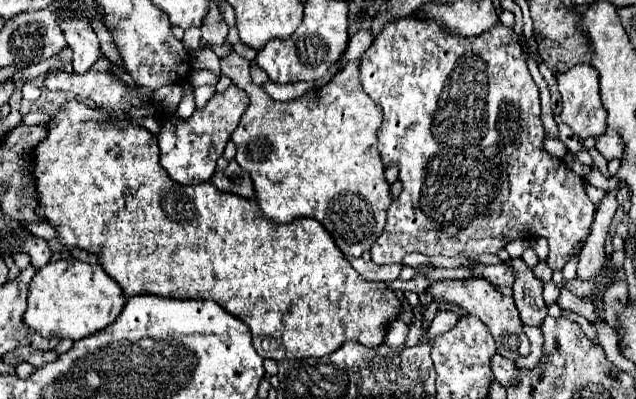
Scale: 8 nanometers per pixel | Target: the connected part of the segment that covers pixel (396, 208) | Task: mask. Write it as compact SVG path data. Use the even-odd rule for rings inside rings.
M407 16L393 18L383 26L383 30L375 38L373 46L361 56L361 84L363 84L365 92L383 110L383 124L381 124L381 128L377 132L379 156L381 156L385 166L389 166L389 164L397 166L399 182L403 184L403 190L401 190L399 198L393 200L389 210L387 210L387 224L385 224L383 234L371 246L371 256L373 256L375 264L401 262L403 256L409 254L409 252L421 252L421 254L427 254L427 256L457 256L457 254L463 254L463 252L497 254L511 240L543 236L543 238L547 238L549 252L551 252L549 258L547 258L549 268L551 270L557 270L557 268L561 270L565 266L565 262L573 254L575 242L579 242L581 238L585 238L589 234L597 208L585 194L583 178L569 172L565 168L563 160L551 156L543 146L545 132L543 132L543 124L539 120L539 114L541 114L539 88L531 78L531 72L527 68L523 50L519 46L519 40L517 40L517 34L513 32L513 28L503 26L501 22L497 22L489 32L483 32L477 38L463 38L463 36L443 32L437 22L417 20L417 18L407 18Z

